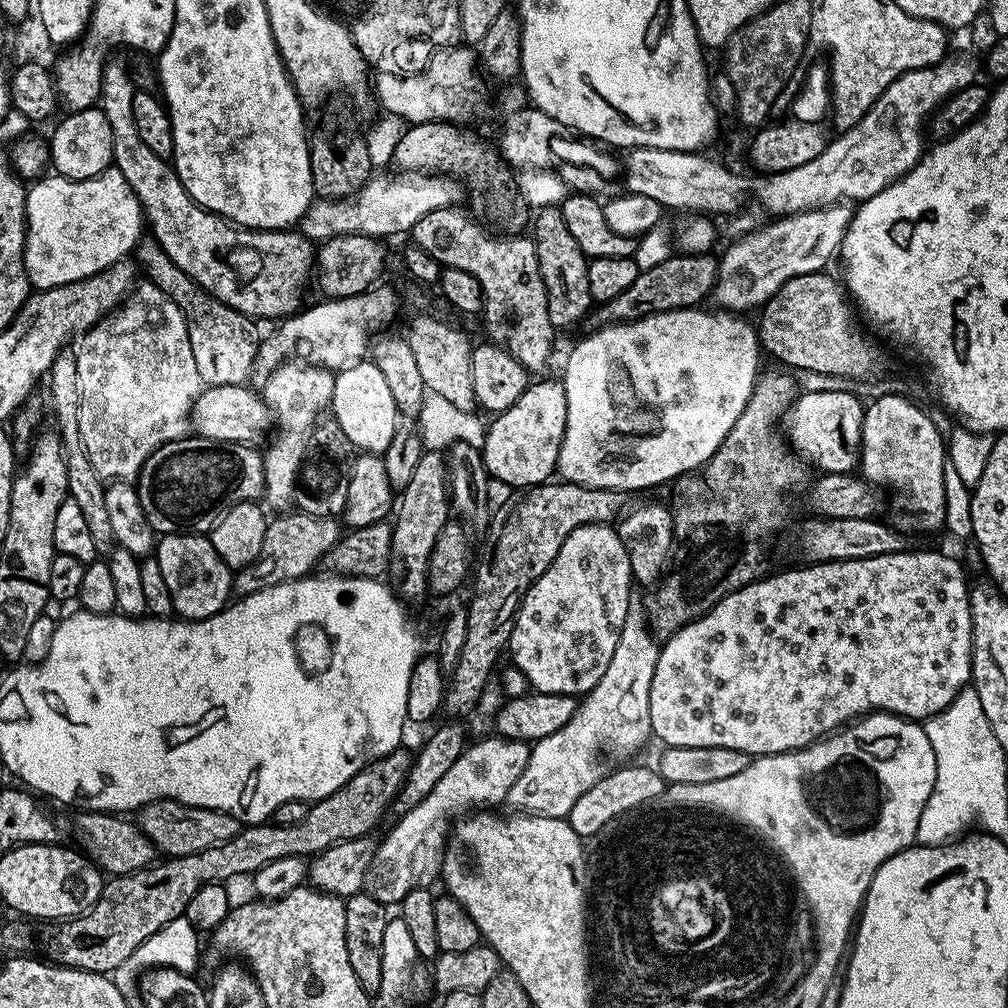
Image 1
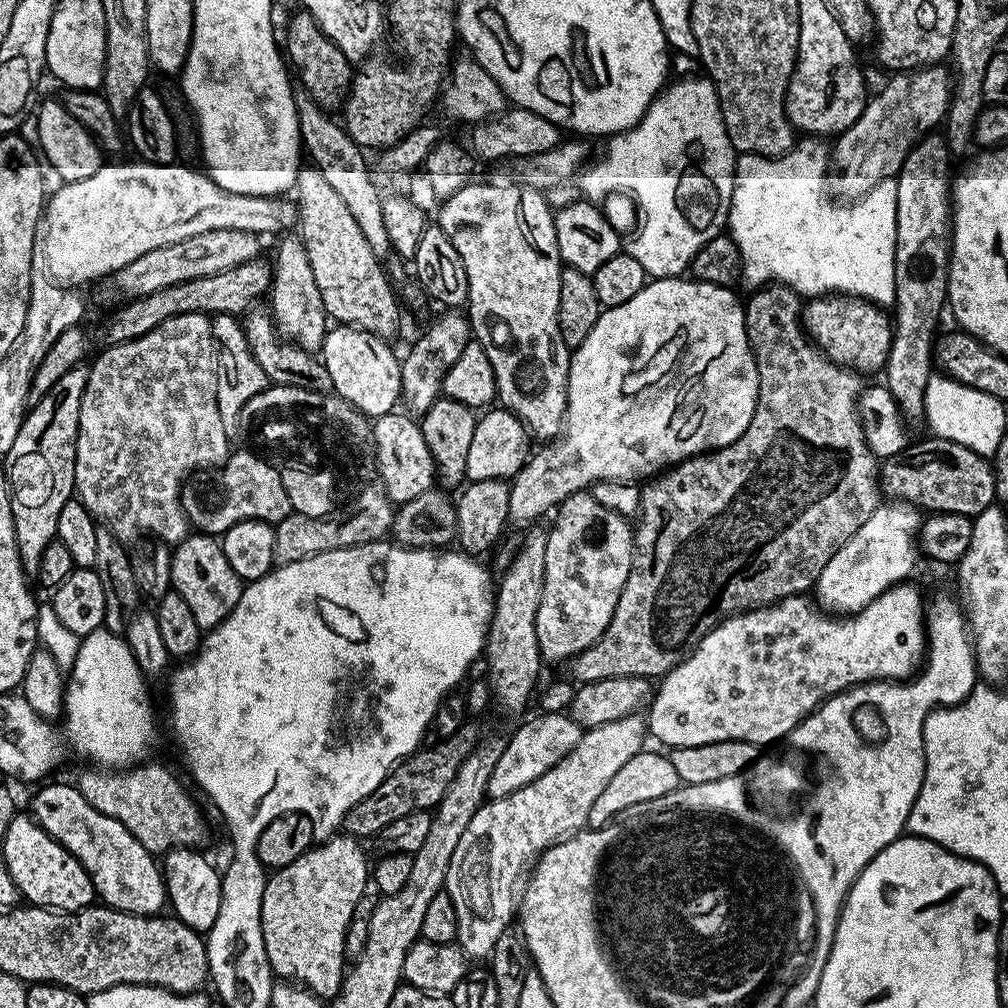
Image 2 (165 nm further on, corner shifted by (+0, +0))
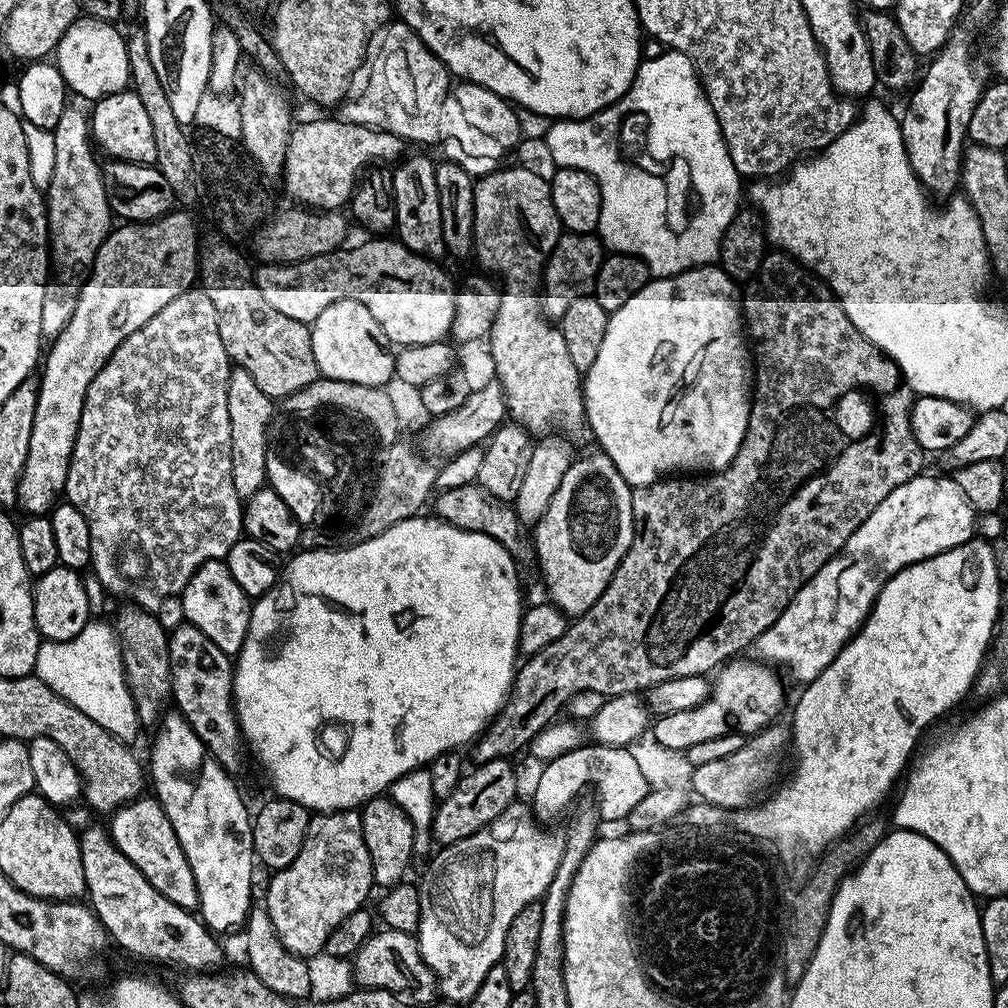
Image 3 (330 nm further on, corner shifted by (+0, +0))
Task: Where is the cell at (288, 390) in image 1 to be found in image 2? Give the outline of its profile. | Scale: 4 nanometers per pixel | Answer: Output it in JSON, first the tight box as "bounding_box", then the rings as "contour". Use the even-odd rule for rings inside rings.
{"bounding_box":[268,232,328,353],"contour":[[[288,232],[279,237],[278,250],[273,263],[273,279],[268,301],[274,325],[281,339],[317,353],[323,349],[328,333],[328,317],[320,290],[314,280],[314,272],[308,260],[304,241],[299,233]]]}

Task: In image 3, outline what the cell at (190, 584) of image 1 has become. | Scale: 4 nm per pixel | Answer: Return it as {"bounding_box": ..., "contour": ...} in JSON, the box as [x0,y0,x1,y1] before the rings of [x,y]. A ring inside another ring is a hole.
{"bounding_box":[180,560,252,657],"contour":[[[208,560],[201,568],[197,568],[184,588],[180,601],[187,623],[198,626],[198,630],[202,630],[202,634],[206,634],[206,638],[210,638],[210,642],[214,642],[214,646],[218,646],[218,650],[226,655],[235,657],[239,653],[250,626],[252,604],[242,586],[234,582],[224,560]]]}

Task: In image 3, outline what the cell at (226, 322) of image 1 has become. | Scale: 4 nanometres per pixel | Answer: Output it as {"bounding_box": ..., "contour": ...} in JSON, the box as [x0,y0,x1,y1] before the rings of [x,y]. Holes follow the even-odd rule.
{"bounding_box":[226,367,274,498],"contour":[[[233,367],[228,374],[226,406],[230,410],[230,478],[234,478],[234,490],[247,498],[265,487],[266,458],[270,455],[268,448],[268,423],[272,420],[274,400],[262,393],[257,383],[242,367]]]}

